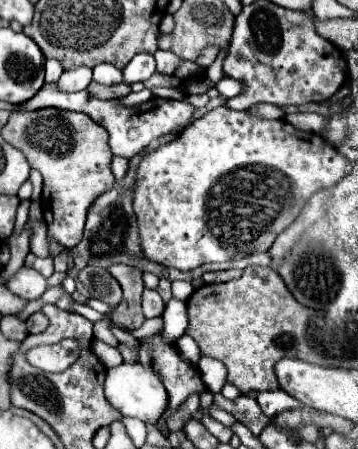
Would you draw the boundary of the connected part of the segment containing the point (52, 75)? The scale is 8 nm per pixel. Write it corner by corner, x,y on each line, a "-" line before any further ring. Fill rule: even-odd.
57,60
45,62
45,82
57,82
61,74
63,74
63,68
61,64
57,64

